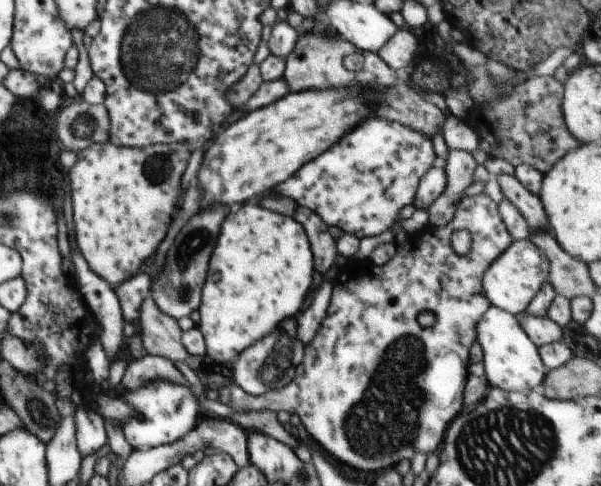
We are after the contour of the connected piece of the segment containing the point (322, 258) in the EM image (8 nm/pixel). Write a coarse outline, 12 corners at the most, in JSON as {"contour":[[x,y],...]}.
{"contour":[[297,206],[314,255],[314,269],[325,274],[338,254],[329,226],[318,213]]}

